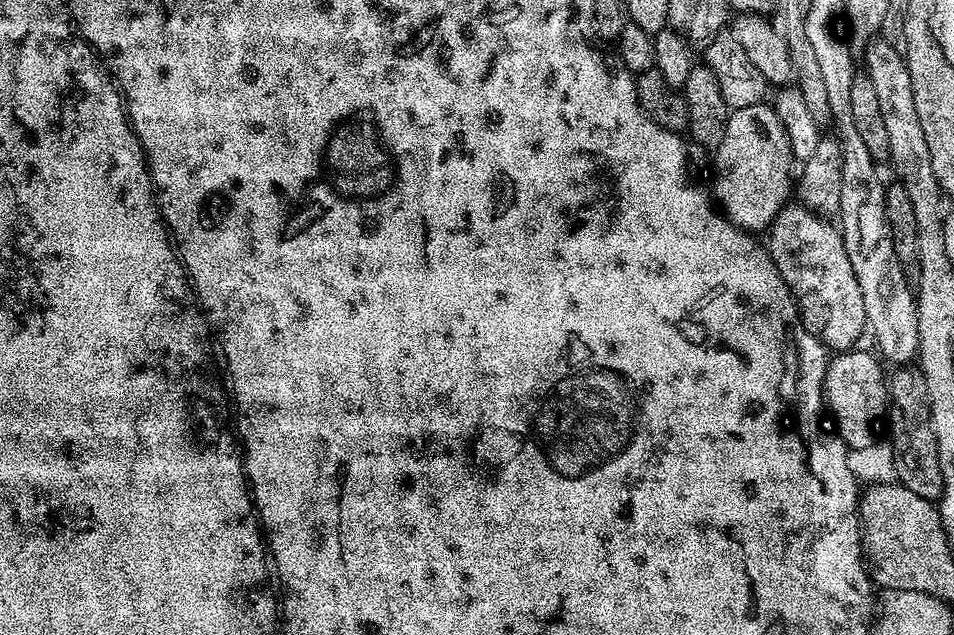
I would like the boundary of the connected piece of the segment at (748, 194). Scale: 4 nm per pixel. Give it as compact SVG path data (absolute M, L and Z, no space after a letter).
M761 102L754 106L737 108L729 115L726 130L722 134L722 142L714 149L716 177L712 180L712 188L710 187L715 203L728 217L729 222L753 234L763 233L772 227L776 215L789 203L788 194L794 190L794 168L792 172L794 161L788 135L775 107L768 105L767 108L766 105L767 103Z

